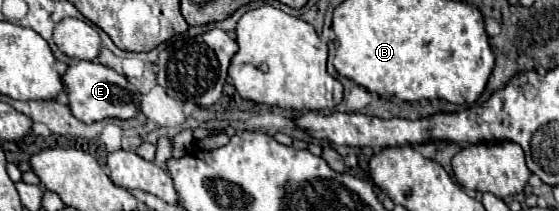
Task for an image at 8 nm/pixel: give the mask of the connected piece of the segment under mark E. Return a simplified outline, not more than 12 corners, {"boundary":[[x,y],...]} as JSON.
{"boundary":[[73,62],[63,74],[81,122],[129,120],[141,92],[101,62]]}

